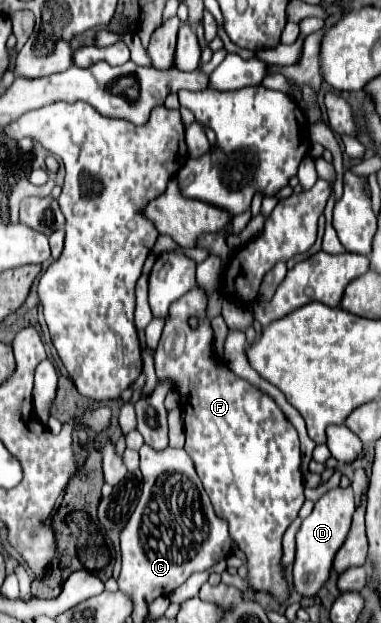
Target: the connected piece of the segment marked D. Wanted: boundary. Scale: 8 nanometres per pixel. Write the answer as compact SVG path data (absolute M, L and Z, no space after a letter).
M332 488L324 492L314 504L312 514L302 520L302 526L296 534L296 562L294 562L294 588L302 596L314 596L330 576L332 560L338 548L344 544L350 530L350 520L354 514L354 494L352 488Z

